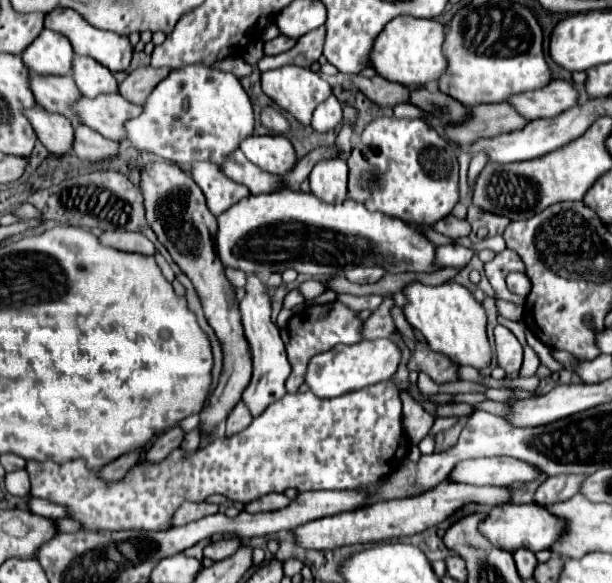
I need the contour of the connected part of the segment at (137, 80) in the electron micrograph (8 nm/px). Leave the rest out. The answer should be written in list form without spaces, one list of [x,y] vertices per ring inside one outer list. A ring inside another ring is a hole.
[[[136,68],[134,72],[128,74],[128,78],[118,86],[118,92],[134,102],[134,104],[144,104],[150,92],[158,86],[162,78],[166,78],[172,70],[170,68]]]

